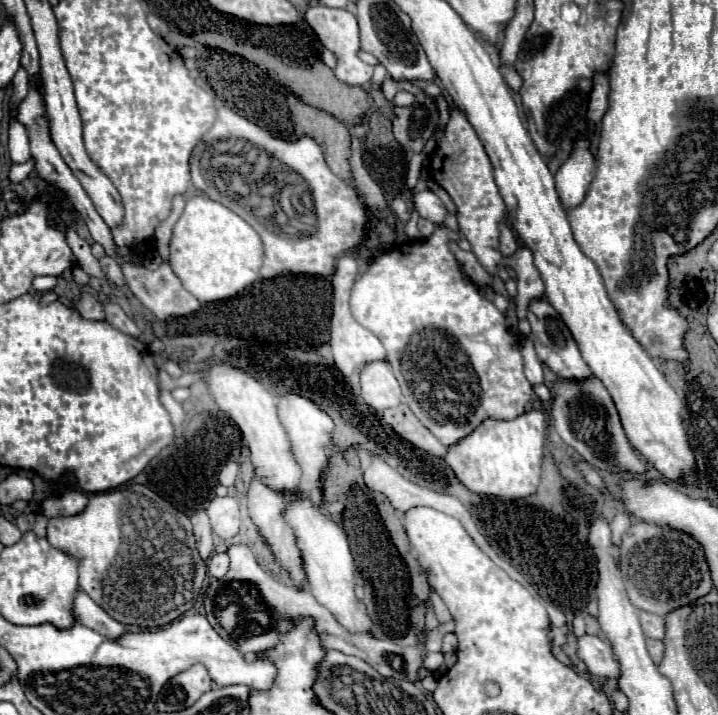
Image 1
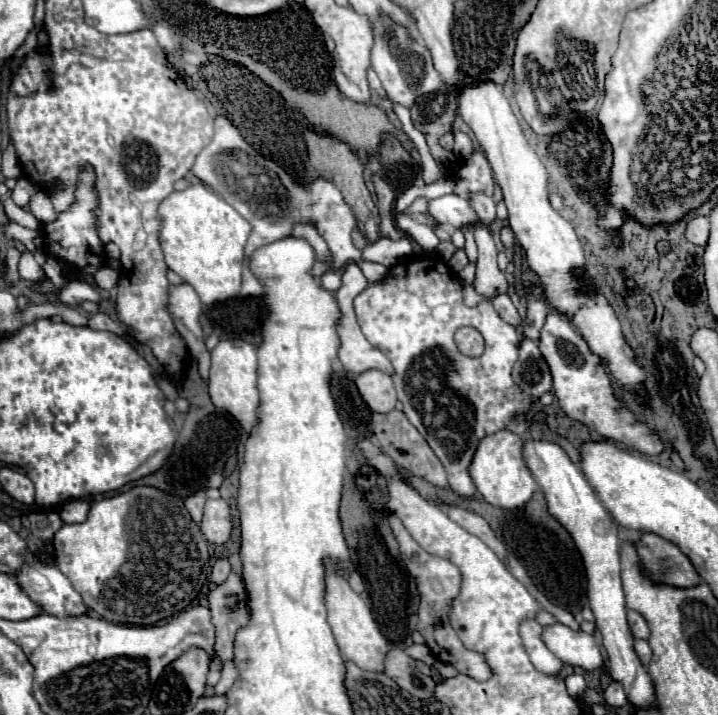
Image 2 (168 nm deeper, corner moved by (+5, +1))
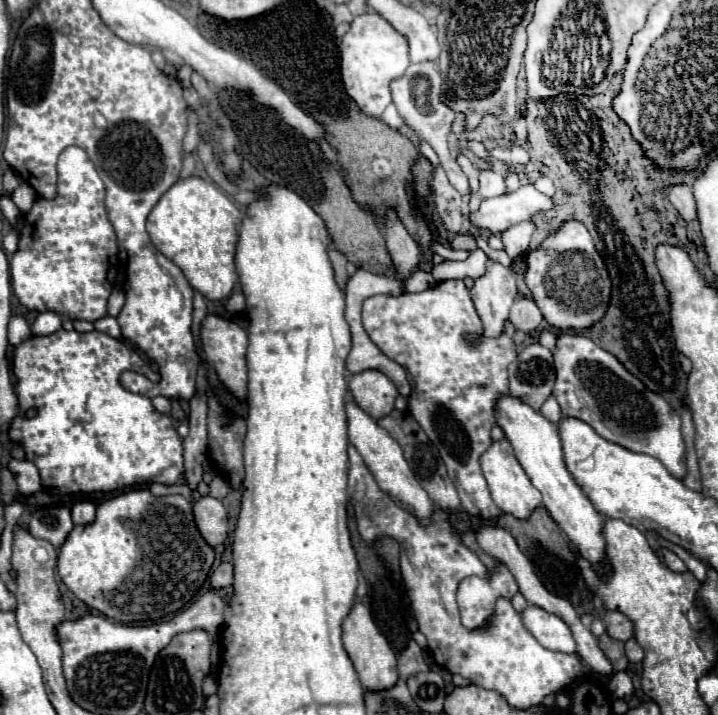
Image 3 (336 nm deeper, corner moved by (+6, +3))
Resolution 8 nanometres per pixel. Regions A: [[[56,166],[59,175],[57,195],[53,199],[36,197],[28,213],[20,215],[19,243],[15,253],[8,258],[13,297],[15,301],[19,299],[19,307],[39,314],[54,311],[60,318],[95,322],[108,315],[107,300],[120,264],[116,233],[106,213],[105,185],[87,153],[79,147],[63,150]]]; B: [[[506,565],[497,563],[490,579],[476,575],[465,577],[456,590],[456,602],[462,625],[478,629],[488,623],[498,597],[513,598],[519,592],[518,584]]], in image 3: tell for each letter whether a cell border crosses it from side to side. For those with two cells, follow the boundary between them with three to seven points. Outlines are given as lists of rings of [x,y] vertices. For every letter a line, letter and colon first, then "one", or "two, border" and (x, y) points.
A: one
B: one

